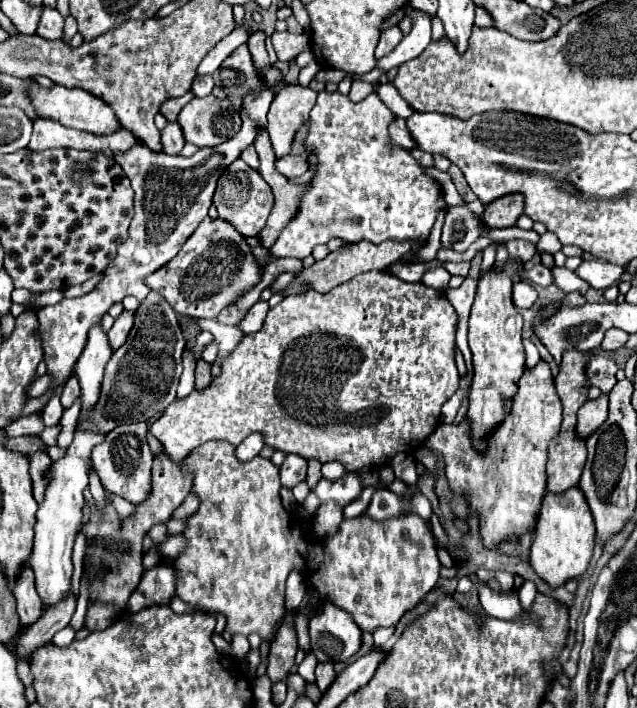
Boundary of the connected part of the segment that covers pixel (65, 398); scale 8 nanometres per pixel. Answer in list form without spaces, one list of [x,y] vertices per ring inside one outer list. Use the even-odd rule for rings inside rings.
[[[72,376],[72,378],[66,382],[64,392],[62,392],[62,396],[60,396],[62,406],[64,406],[64,408],[70,408],[72,402],[74,402],[78,396],[80,396],[80,382],[76,380],[76,376]]]

